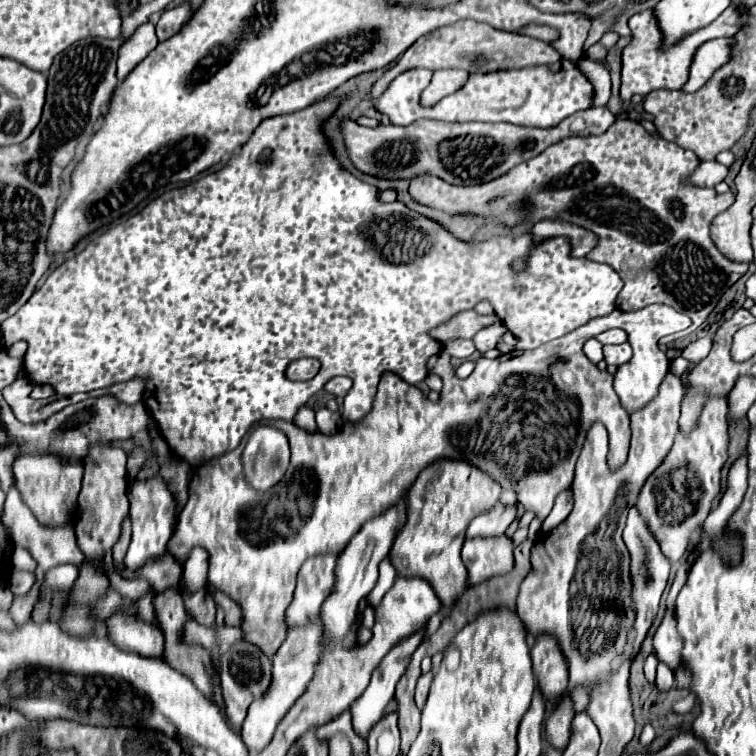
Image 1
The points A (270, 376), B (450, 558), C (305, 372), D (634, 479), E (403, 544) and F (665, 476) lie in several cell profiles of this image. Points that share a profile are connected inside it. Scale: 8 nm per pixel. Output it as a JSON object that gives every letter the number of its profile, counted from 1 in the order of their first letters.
{"A":1,"B":2,"C":3,"D":4,"E":2,"F":5}

